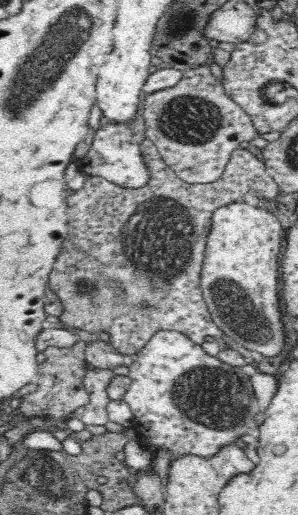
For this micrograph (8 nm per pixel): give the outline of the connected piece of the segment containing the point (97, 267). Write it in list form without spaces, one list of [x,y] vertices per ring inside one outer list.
[[[144,140],[140,147],[143,163],[149,171],[149,182],[145,186],[127,188],[94,176],[88,177],[79,190],[67,194],[70,232],[48,278],[48,287],[64,306],[63,314],[58,316],[62,324],[94,334],[105,330],[109,332],[113,348],[125,355],[135,355],[156,332],[164,330],[183,333],[197,344],[205,342],[205,336],[225,337],[225,332],[211,318],[199,278],[212,214],[229,202],[243,200],[243,194],[276,200],[280,192],[265,163],[248,149],[238,147],[232,151],[223,174],[217,180],[191,184],[177,176],[151,141]]]

